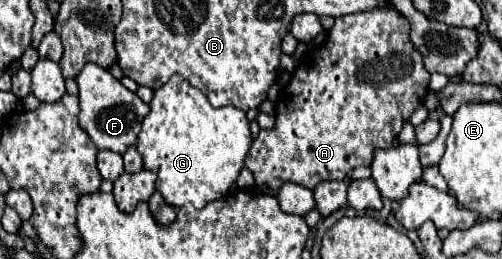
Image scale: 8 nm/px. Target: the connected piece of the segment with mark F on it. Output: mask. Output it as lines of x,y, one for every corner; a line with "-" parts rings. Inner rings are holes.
89,62
81,74
75,78
79,86
79,126
89,134
99,150
111,150
123,154
129,146
135,144
141,130
141,122
149,112
149,106
131,90
127,90
107,68
101,68

